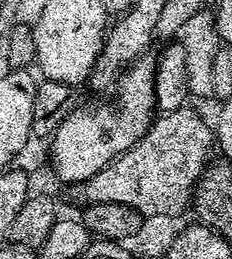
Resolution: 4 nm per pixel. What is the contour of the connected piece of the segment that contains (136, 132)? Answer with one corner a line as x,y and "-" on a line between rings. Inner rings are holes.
143,54
127,64
118,83
112,89
107,104
95,108
75,107
60,122
53,136
49,137
50,164
66,186
81,184
124,154
140,139
156,119
156,90
154,89
155,57

